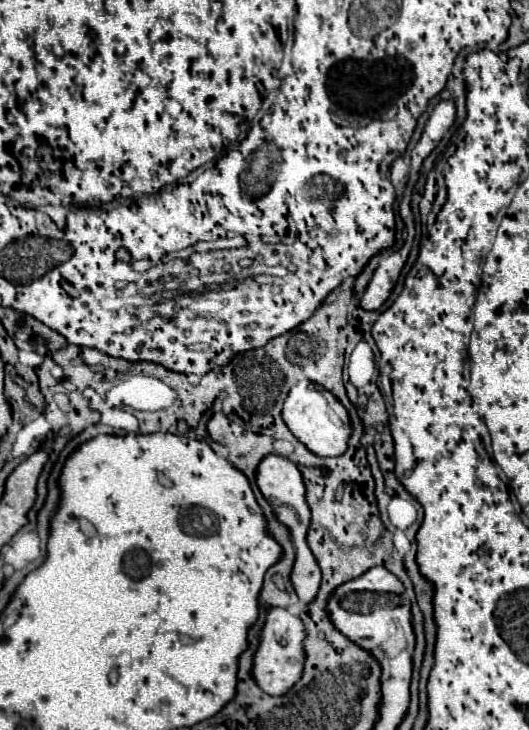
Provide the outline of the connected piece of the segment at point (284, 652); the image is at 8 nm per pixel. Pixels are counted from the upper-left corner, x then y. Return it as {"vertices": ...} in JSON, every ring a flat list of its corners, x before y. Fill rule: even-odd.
{"vertices":[[268,608,266,622,260,630,260,644,252,658,252,678,266,694,280,696,282,692,286,692,286,688,290,688,290,684,294,684,294,680,298,680,298,676,302,676,302,622,286,608]]}

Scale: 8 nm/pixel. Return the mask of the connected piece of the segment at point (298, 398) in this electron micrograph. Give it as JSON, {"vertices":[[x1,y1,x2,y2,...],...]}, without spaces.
{"vertices":[[298,382,284,400,282,420,290,432,316,456,340,456,346,450,350,436,350,420,346,408,322,386,312,382]]}

